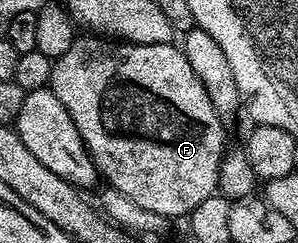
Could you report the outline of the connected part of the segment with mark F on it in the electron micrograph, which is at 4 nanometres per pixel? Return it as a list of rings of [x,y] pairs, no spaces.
[[[77,37],[66,53],[51,65],[51,92],[65,105],[81,141],[87,146],[99,169],[100,176],[125,197],[137,201],[141,209],[170,217],[190,216],[201,201],[216,194],[219,186],[219,171],[223,168],[223,157],[229,150],[227,131],[223,128],[224,116],[215,112],[205,85],[197,81],[193,65],[183,56],[178,46],[141,45],[112,41],[107,37]]]

